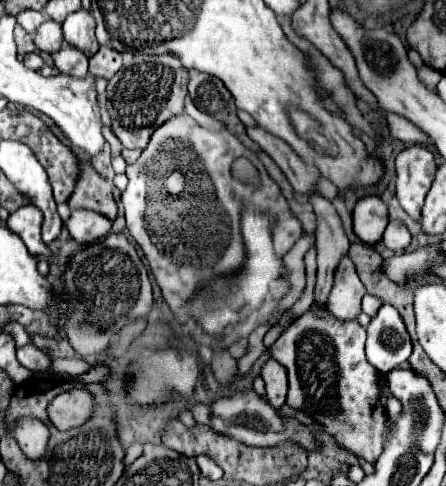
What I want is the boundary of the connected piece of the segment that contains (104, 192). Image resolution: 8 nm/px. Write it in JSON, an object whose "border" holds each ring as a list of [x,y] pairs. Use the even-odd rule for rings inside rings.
{"border":[[[79,159],[79,177],[67,203],[71,209],[91,209],[109,219],[117,217],[117,203],[111,185],[85,159]]]}

